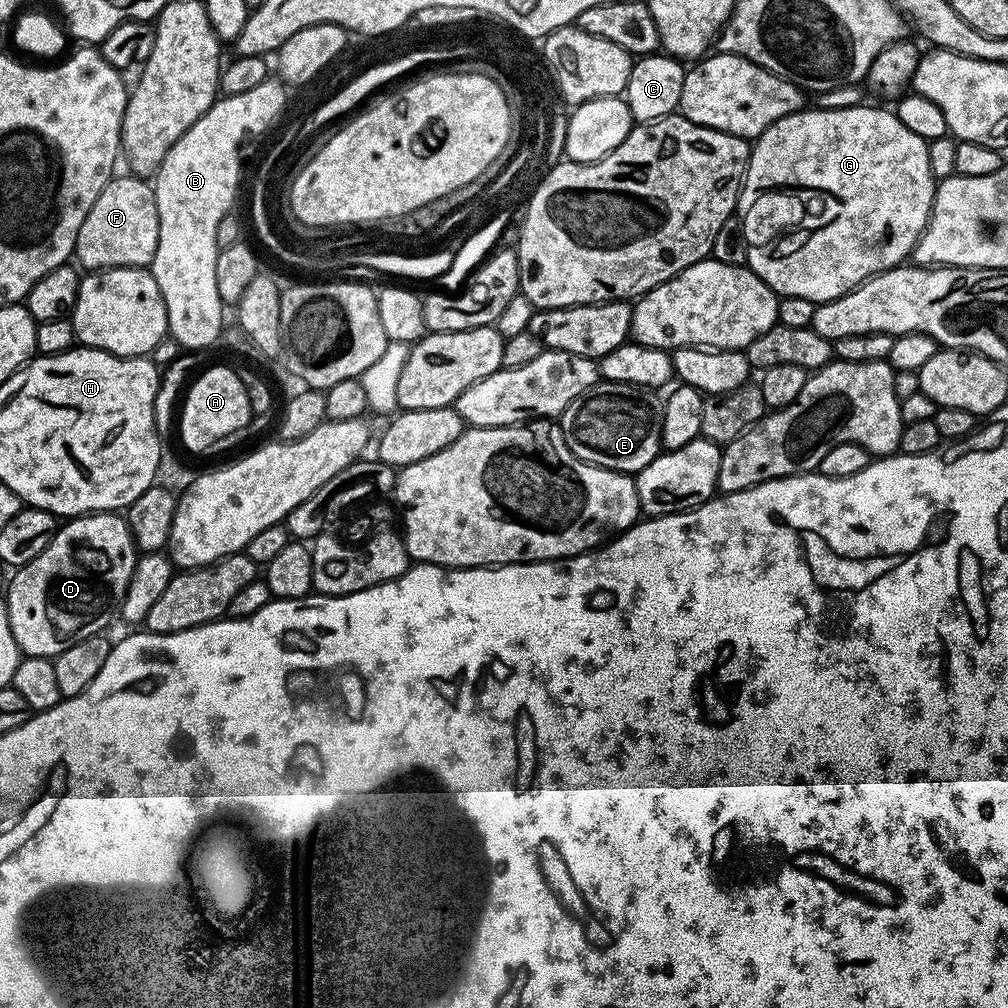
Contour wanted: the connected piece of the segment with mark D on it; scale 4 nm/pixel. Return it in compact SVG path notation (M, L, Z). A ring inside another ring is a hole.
M93 512L73 516L57 527L54 538L38 558L15 569L8 584L8 617L14 642L18 642L24 656L46 656L54 658L62 650L70 650L74 642L82 638L99 636L104 627L120 611L120 603L126 598L130 578L136 569L138 549L127 519L116 512Z

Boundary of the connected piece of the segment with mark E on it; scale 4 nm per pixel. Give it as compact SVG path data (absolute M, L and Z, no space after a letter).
M604 380L590 390L578 394L564 415L559 417L560 429L564 431L566 446L578 458L615 472L635 474L642 471L662 451L662 418L664 406L651 388L639 388L633 384L619 384Z

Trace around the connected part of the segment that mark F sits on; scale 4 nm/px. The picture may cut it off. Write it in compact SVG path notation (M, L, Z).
M135 174L120 175L113 175L100 191L98 202L90 206L90 214L86 214L82 230L78 230L74 260L81 269L148 268L154 258L154 250L158 250L155 187Z

